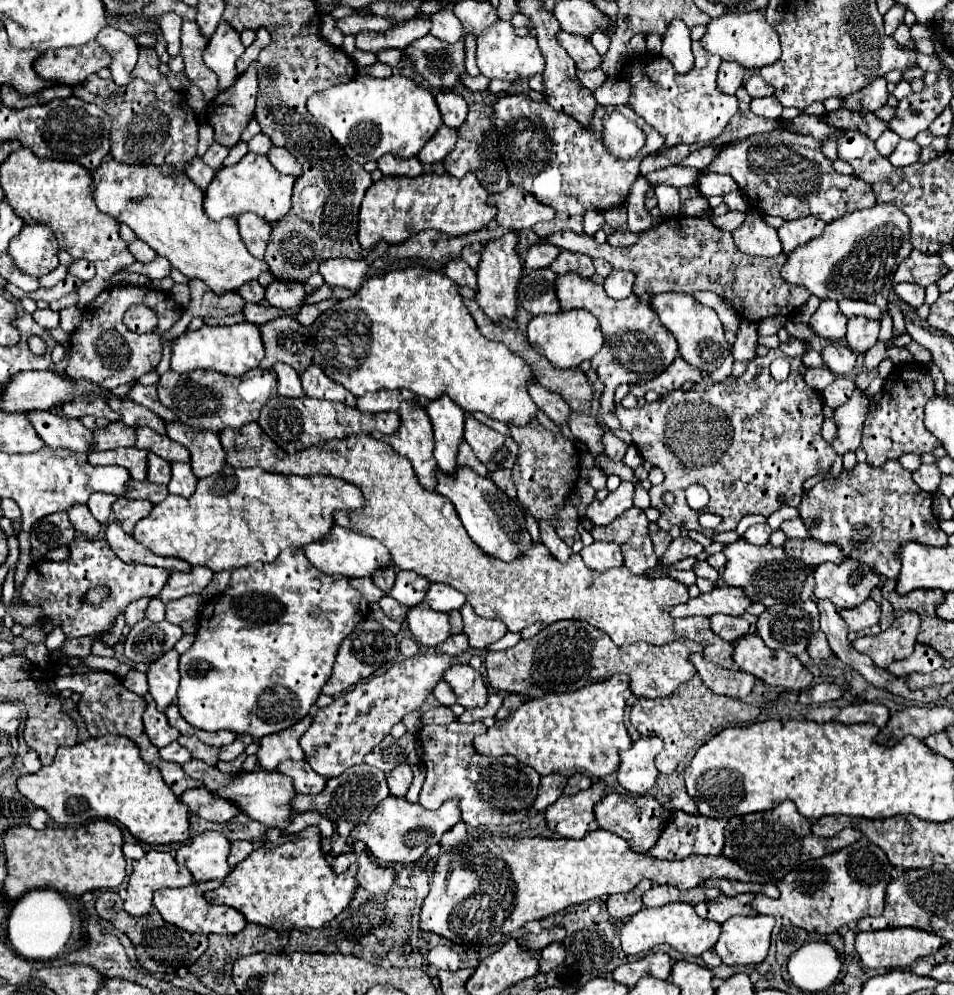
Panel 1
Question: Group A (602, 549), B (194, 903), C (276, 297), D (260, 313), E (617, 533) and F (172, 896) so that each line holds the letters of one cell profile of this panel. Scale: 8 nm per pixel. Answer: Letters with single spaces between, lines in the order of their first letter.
A
B F
C
D
E

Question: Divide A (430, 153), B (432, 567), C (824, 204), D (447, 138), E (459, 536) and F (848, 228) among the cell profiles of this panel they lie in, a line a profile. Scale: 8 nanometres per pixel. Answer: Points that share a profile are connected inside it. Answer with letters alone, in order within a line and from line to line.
A D
B E
C
F

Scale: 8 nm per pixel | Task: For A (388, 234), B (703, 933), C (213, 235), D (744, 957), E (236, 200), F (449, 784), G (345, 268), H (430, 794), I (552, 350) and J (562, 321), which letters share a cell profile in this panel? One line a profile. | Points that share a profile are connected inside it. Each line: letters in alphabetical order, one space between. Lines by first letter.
A
B
C
D
E
F H
G
I J

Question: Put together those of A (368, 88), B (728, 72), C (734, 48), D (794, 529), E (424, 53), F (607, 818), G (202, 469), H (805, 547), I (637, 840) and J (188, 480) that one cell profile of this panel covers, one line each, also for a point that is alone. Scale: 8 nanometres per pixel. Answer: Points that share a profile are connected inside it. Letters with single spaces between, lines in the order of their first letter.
A
B
C
D
E
F I
G
H
J

